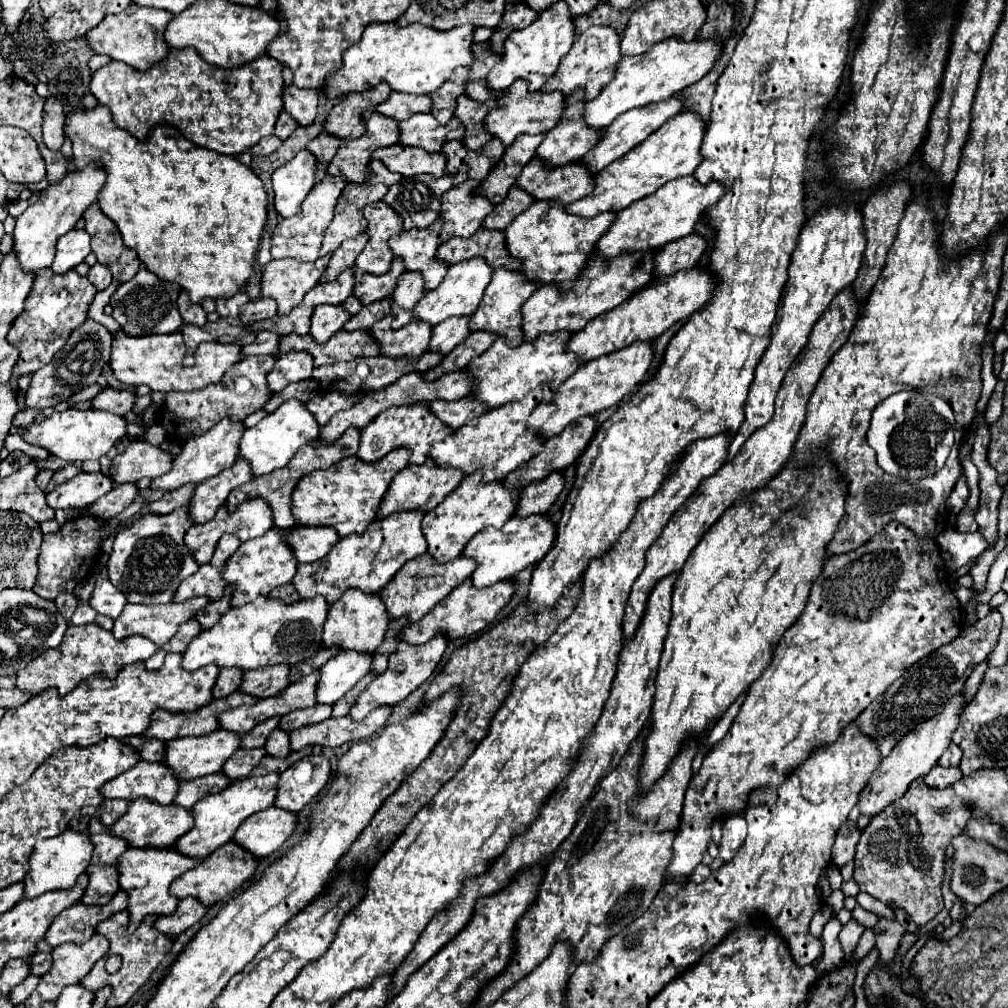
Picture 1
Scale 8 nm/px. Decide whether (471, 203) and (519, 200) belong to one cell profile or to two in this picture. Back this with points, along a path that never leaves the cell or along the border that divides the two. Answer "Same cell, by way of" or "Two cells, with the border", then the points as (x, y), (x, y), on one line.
Two cells, with the border (481, 227), (484, 218), (486, 218), (486, 216), (489, 216), (490, 212), (494, 211), (495, 205)

